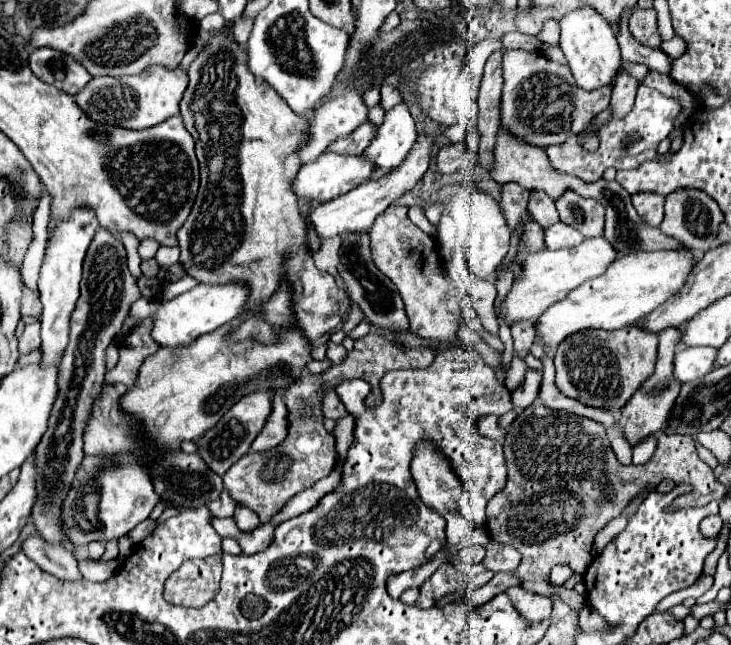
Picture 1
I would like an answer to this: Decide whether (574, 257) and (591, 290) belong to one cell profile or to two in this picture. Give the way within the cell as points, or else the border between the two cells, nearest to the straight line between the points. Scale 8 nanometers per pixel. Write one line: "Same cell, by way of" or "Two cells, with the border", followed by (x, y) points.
Two cells, with the border (565, 299), (565, 296), (568, 296), (574, 289), (580, 287), (582, 283), (602, 275), (608, 269), (609, 264)

